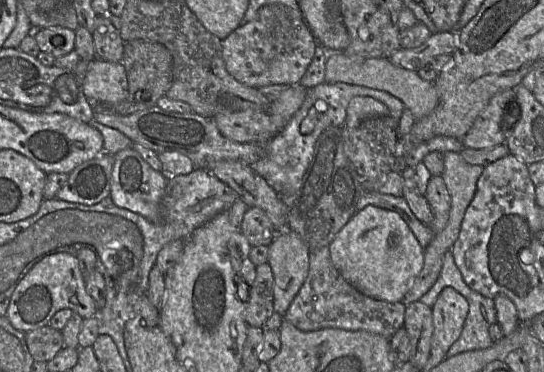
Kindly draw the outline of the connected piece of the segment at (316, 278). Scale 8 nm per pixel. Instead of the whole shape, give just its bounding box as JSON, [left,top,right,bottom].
[284,246,406,340]

